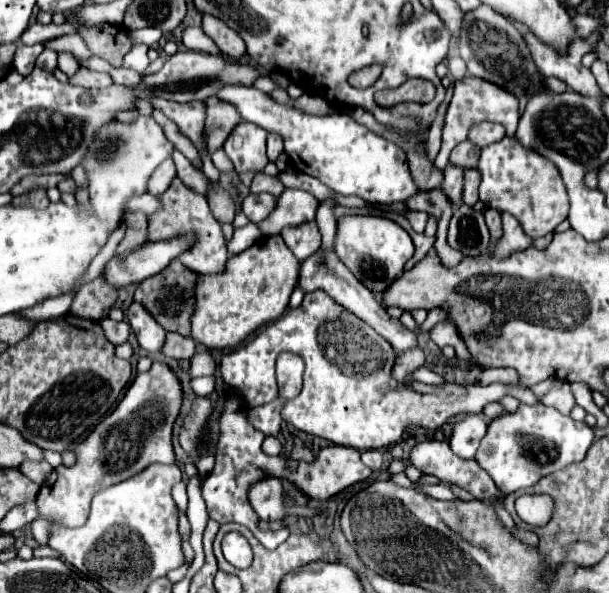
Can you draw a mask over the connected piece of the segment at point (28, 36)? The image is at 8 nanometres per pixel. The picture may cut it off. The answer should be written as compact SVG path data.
M35 22L35 24L31 24L31 26L23 32L21 42L33 46L33 44L43 44L43 42L47 42L47 40L51 40L51 38L57 38L57 36L63 36L63 34L73 34L73 32L75 32L75 26L73 26L73 24L61 24L61 26L47 24L47 26L45 26L45 24Z

